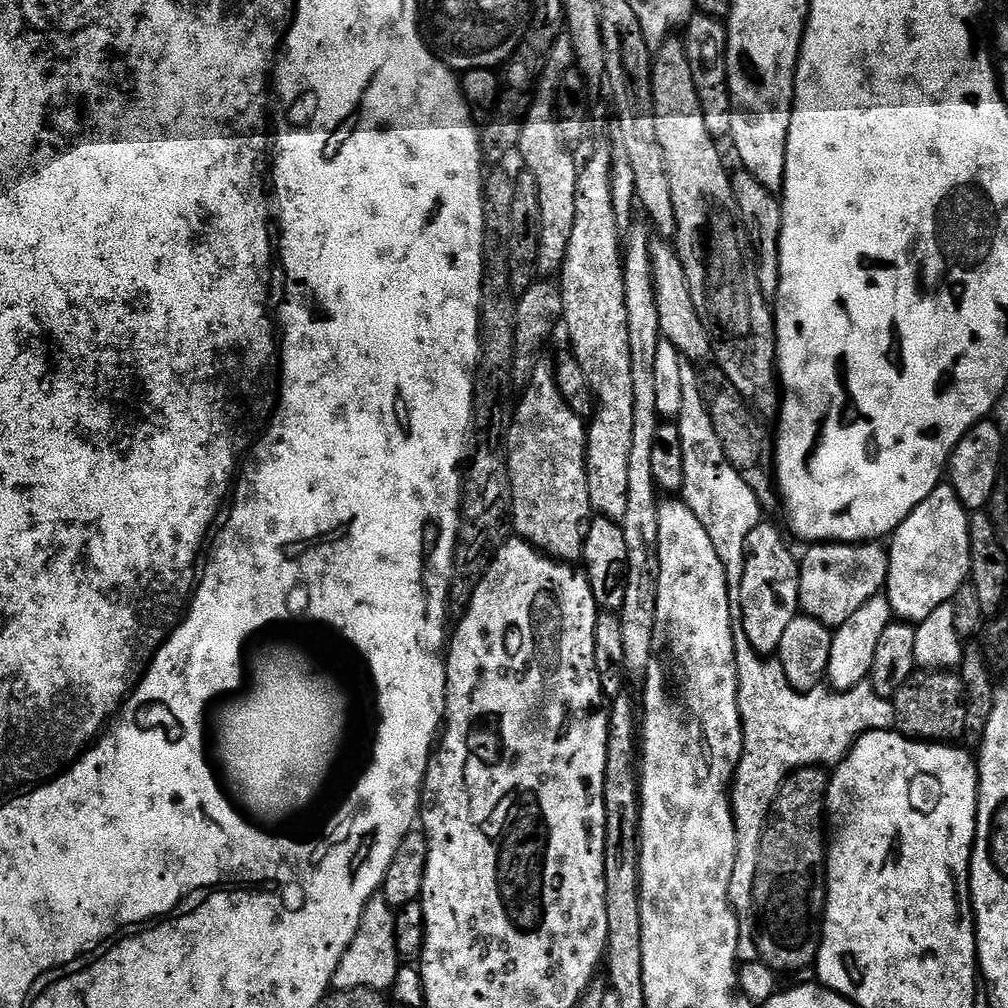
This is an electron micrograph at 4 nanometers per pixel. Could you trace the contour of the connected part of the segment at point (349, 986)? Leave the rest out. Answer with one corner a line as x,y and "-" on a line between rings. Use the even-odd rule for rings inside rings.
383,894
371,896
366,902
366,910
362,914
362,922
358,926
358,934
354,934
354,942
342,954
342,962
338,962
338,970
334,970
332,988
337,992
369,988
384,994
391,989
402,961
398,954
398,942
394,938
396,914
386,902

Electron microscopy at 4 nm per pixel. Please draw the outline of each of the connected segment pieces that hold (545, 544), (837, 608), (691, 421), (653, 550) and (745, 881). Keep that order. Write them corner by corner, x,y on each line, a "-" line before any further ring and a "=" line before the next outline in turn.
537,363
532,369
532,376
523,389
524,397
511,413
510,423
506,428
508,469
512,483
510,524
519,539
527,540
544,555
561,562
580,562
584,559
586,534
594,516
588,489
588,434
585,421
578,414
574,414
570,406
566,406
558,390
555,367
551,363
544,363
=
816,542
805,554
800,566
800,612
822,622
827,628
841,628
860,607
866,606
870,598
881,595
888,583
888,549
880,542
863,544
841,544
839,542
=
681,359
680,365
682,410
678,423
682,434
682,462
686,462
682,499
690,510
694,510
698,522
706,526
706,534
710,534
710,542
714,542
714,550
718,550
718,558
726,570
728,592
736,598
739,597
742,586
748,535
750,530
761,524
762,509
758,498
754,498
754,490
750,490
750,486
742,482
738,470
730,466
722,450
722,442
718,442
718,434
714,434
714,422
710,422
708,408
704,405
704,396
700,393
697,365
685,359
=
633,223
627,229
626,239
622,244
624,258
624,286
626,288
626,330
630,330
630,375
634,378
634,442
630,442
630,482
628,483
628,504
626,514
618,521
622,534
626,538
626,554
628,555
628,573
626,574
626,602
622,602
618,613
622,626
624,653
626,653
626,670
631,679
643,681
650,666
650,654
654,648
654,614
658,610
658,514
660,504
658,489
654,482
654,470
650,466
650,457
654,455
654,434
658,417
656,414
656,399
658,393
654,387
654,357
657,346
662,339
660,323
658,322
658,302
652,277
652,241
649,229
=
742,630
734,631
734,650
744,749
730,785
732,820
736,823
736,857
728,897
740,929
755,936
758,921
752,887
758,874
764,824
782,782
799,768
839,764
863,732
891,729
896,722
896,709
891,699
878,695
868,682
845,693
824,686
808,692
794,690
779,659
761,656
750,646

